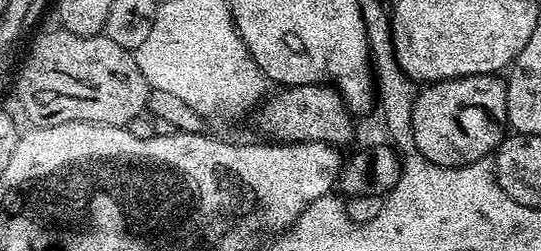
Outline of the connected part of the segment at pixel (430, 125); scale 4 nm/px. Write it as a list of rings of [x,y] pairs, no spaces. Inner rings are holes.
[[[478,74],[464,78],[446,78],[443,82],[424,85],[415,95],[411,113],[411,139],[415,142],[418,157],[438,166],[471,166],[483,162],[486,154],[494,155],[505,137],[507,83],[494,74]]]

